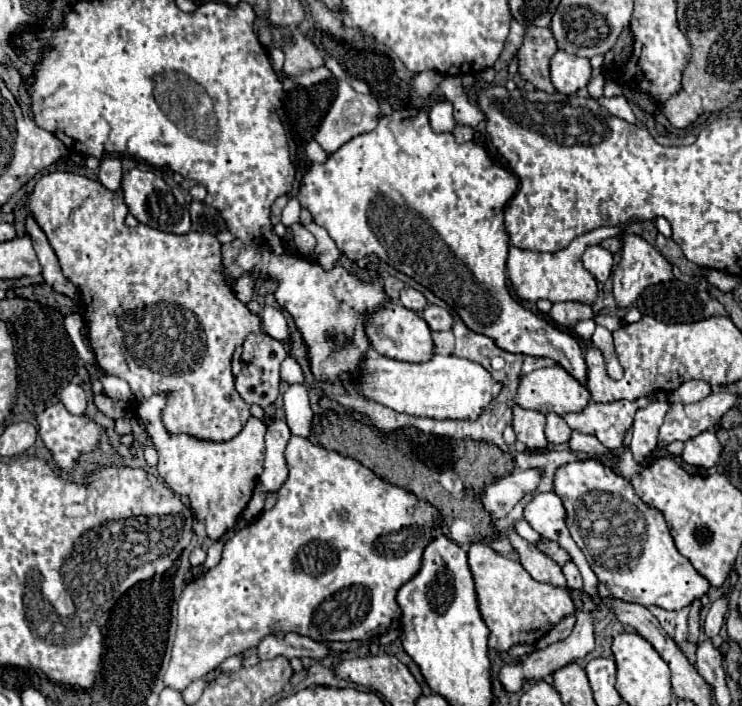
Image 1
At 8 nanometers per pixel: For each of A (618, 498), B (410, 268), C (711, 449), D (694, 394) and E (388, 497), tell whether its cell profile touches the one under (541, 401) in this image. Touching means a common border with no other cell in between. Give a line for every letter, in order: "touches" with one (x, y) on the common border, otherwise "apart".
A: apart
B: touches (570, 373)
C: apart
D: apart
E: apart

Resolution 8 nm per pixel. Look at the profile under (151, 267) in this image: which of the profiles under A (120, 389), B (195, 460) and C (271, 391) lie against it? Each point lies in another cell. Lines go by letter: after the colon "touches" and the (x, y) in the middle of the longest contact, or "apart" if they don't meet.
A: touches (125, 381)
B: touches (185, 432)
C: touches (240, 394)

